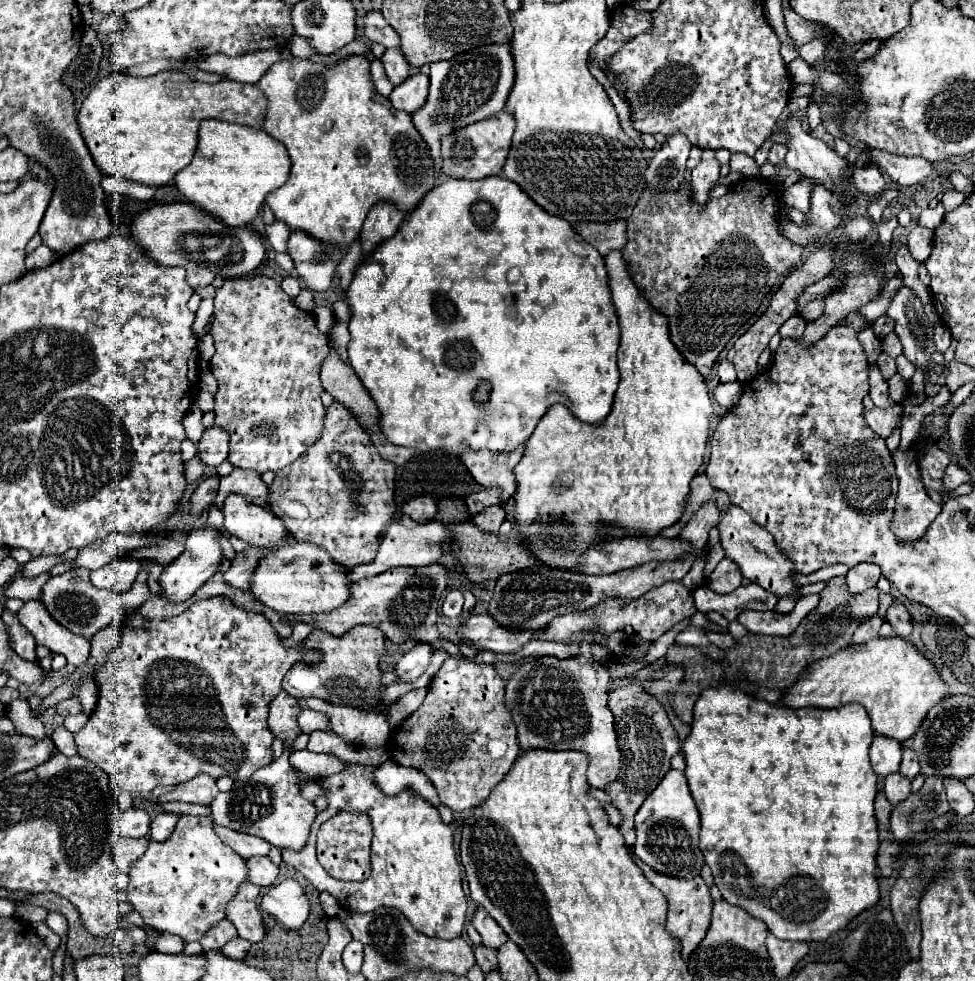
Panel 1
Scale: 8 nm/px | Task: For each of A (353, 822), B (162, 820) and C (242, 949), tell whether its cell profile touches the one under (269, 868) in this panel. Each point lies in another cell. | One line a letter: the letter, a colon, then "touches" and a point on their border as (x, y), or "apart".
A: apart
B: apart
C: apart

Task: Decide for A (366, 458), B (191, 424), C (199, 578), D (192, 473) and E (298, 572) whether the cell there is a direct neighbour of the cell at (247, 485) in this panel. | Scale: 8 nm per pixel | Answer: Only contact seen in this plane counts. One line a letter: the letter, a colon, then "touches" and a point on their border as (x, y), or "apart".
A: touches (267, 496)
B: apart
C: apart
D: apart
E: apart

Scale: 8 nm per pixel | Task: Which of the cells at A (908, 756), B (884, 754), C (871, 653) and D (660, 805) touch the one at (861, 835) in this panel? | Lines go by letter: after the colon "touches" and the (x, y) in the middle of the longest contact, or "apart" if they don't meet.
A: apart
B: touches (870, 759)
C: touches (834, 707)
D: touches (699, 815)

